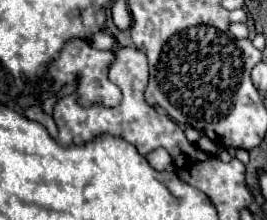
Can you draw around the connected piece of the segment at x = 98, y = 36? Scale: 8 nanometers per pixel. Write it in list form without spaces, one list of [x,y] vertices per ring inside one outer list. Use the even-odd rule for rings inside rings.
[[[97,31],[95,35],[89,37],[89,45],[93,45],[95,49],[113,49],[113,37],[105,31]]]

